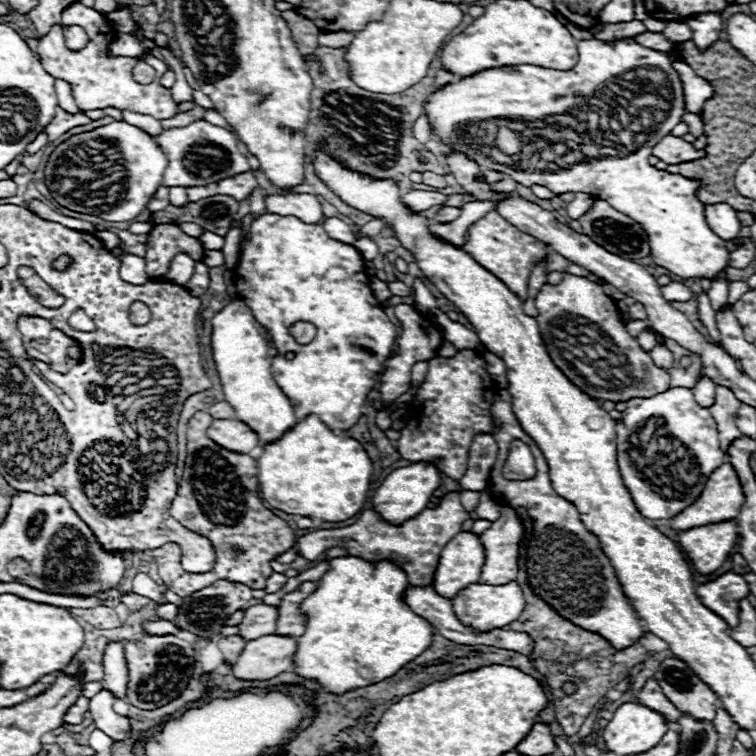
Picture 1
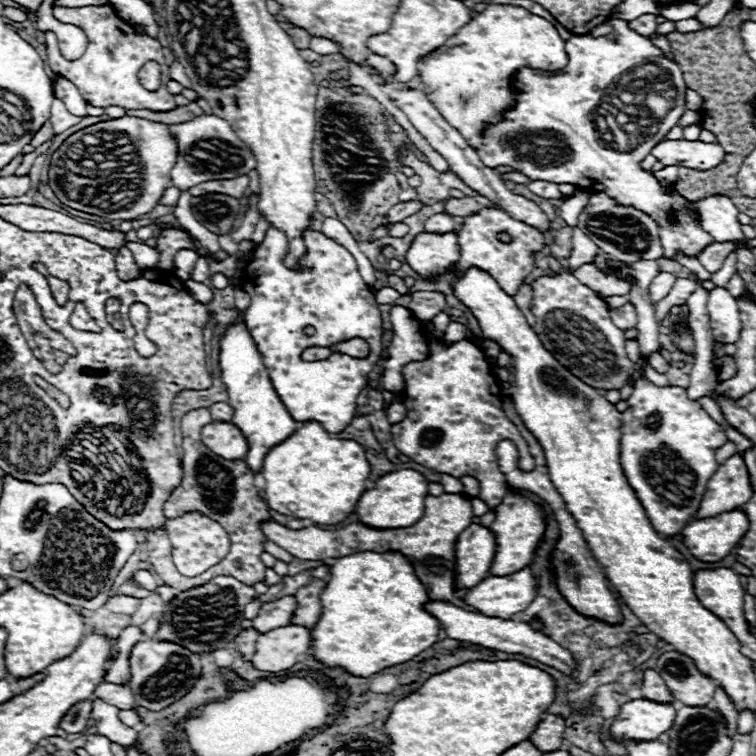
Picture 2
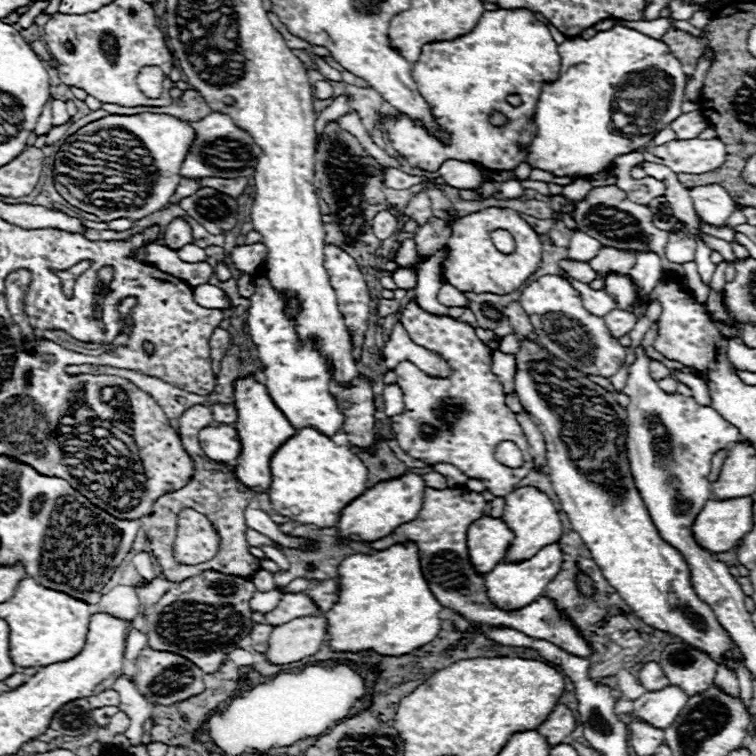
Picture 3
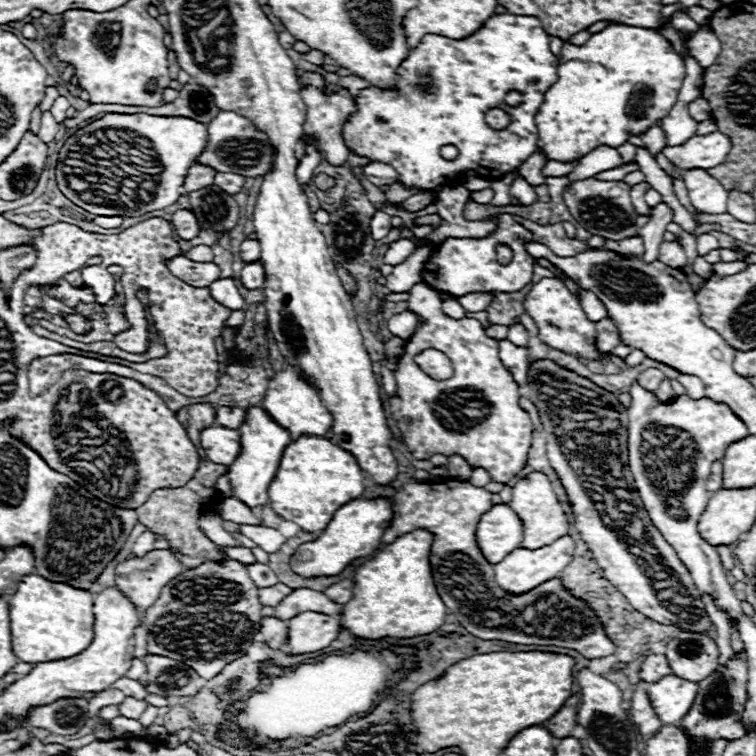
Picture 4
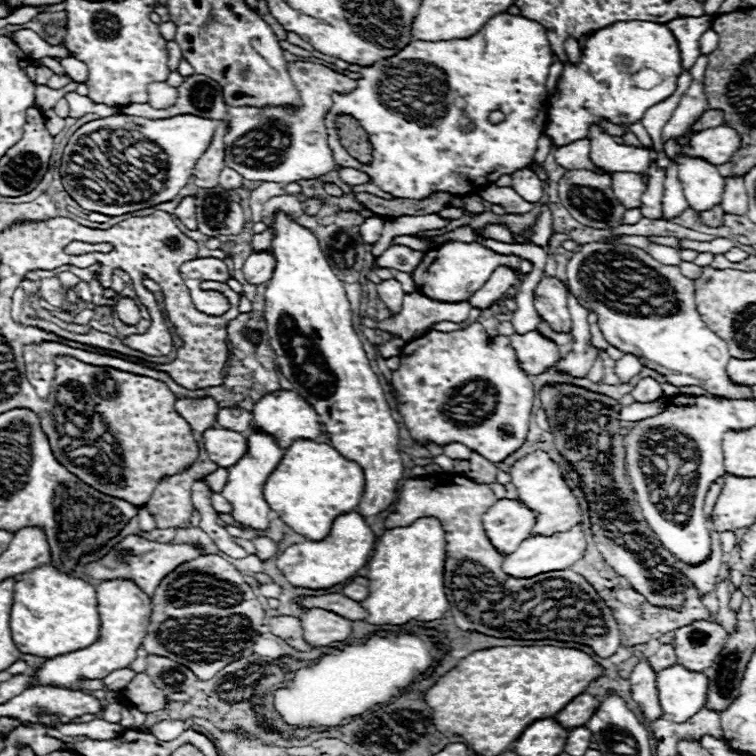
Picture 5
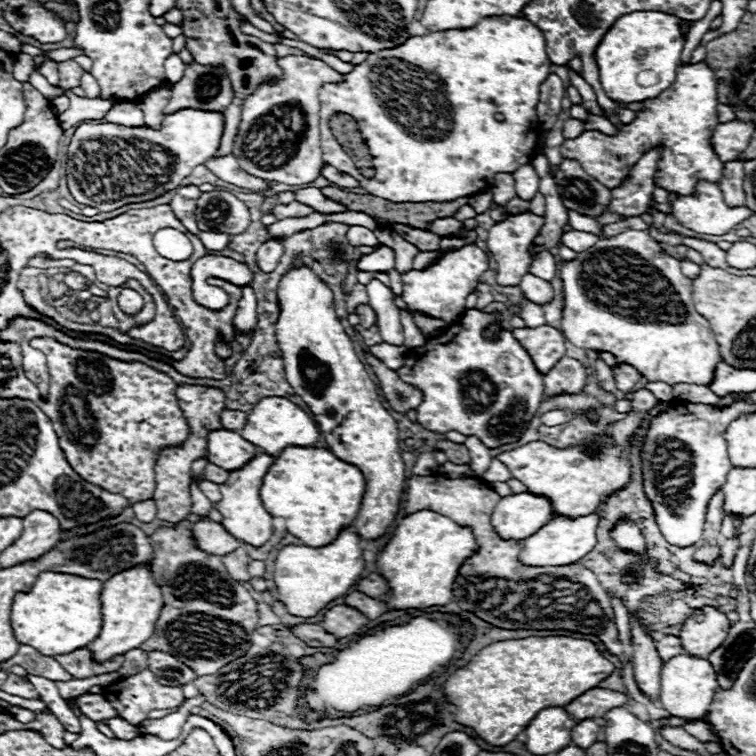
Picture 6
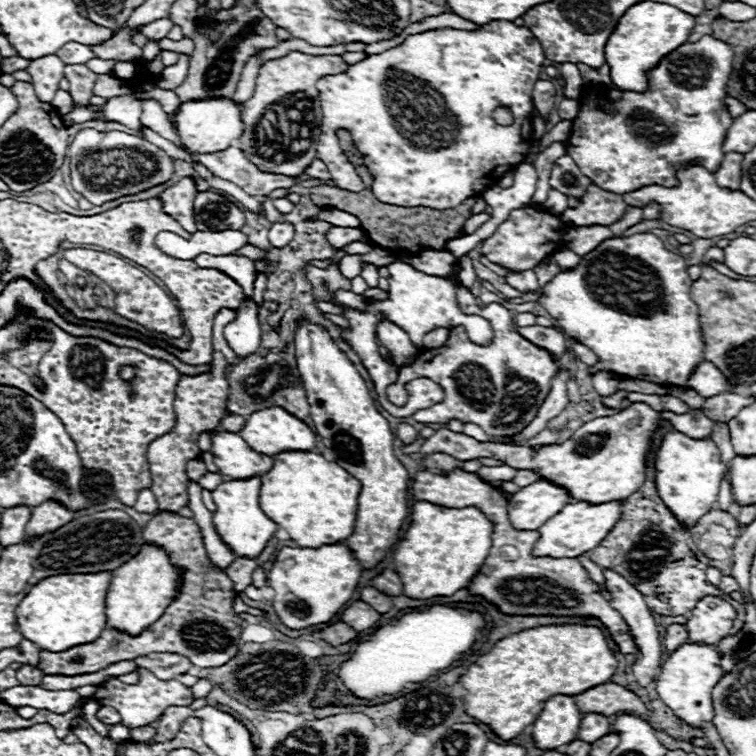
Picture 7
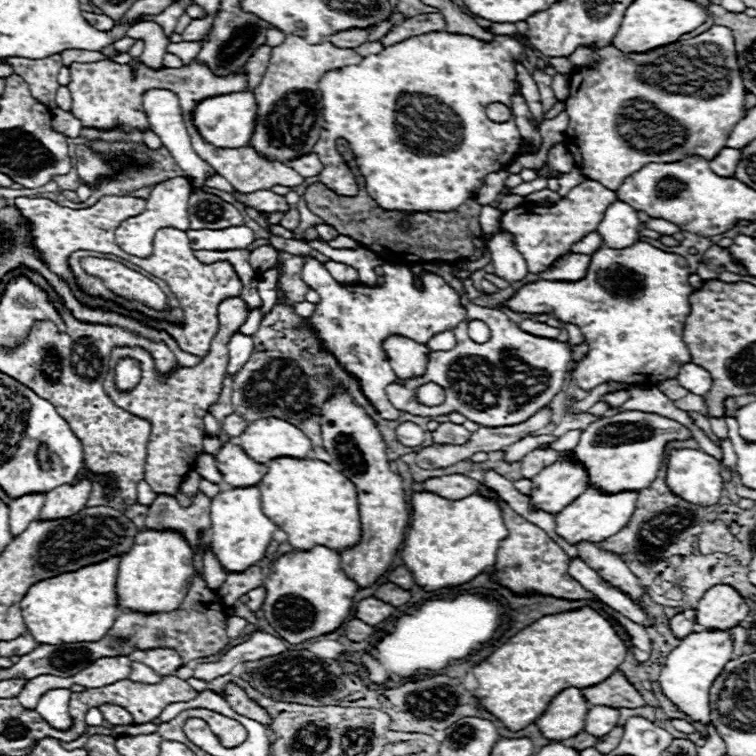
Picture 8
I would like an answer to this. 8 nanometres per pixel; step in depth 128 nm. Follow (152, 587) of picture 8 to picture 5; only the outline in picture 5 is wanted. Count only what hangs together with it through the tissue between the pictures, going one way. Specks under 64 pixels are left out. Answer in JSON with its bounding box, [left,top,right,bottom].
[32,580,152,690]

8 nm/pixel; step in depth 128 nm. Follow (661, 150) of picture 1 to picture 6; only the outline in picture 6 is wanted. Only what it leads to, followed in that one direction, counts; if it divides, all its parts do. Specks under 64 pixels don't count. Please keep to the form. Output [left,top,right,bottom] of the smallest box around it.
[710,120,754,162]

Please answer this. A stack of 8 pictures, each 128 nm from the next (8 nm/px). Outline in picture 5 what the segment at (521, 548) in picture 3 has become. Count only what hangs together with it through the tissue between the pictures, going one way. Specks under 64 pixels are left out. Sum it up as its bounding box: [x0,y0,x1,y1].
[510,450,582,536]

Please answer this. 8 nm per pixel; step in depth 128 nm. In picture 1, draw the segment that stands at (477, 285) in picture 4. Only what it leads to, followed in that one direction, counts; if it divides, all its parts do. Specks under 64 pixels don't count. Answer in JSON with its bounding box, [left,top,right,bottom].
[462,210,548,298]

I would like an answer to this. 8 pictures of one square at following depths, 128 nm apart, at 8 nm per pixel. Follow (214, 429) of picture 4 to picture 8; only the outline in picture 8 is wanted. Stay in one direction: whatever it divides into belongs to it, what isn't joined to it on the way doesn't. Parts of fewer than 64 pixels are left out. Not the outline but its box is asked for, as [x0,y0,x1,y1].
[216,442,268,486]

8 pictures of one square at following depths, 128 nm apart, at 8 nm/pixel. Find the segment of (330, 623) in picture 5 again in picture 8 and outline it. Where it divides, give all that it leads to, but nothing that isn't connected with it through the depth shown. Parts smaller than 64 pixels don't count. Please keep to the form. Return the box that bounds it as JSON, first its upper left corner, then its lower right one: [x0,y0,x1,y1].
[356,598,396,626]

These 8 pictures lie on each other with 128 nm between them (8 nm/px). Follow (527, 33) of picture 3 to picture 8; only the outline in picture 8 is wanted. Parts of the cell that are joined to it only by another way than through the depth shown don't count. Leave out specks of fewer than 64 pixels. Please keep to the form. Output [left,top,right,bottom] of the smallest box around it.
[314,32,526,212]

